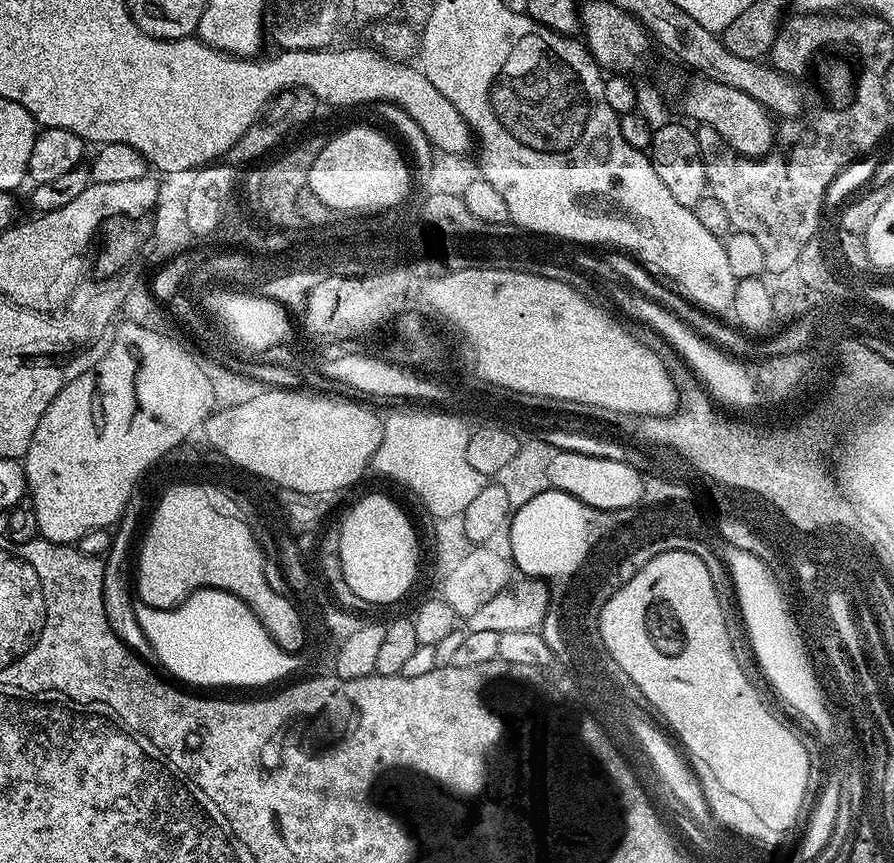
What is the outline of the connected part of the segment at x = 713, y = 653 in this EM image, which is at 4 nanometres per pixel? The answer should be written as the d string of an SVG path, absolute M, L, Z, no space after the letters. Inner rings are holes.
M682 550L658 554L657 557L650 558L641 568L636 569L636 572L629 575L623 582L625 584L621 583L613 595L600 607L598 629L606 650L613 656L614 661L618 662L618 666L630 676L630 681L638 686L645 701L649 705L652 703L656 707L657 714L676 731L675 739L679 741L683 751L689 757L702 758L711 767L715 777L728 786L728 791L742 798L754 810L754 813L762 818L762 822L766 822L767 826L776 831L791 833L791 828L796 824L796 815L804 804L804 791L808 788L808 778L810 778L806 744L804 740L800 741L778 717L772 716L771 710L764 705L765 697L754 692L753 687L746 682L745 675L739 670L726 634L722 609L718 604L717 595L714 594L714 585L710 580L709 571L703 565L702 558Z

